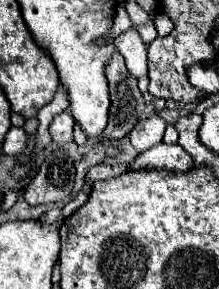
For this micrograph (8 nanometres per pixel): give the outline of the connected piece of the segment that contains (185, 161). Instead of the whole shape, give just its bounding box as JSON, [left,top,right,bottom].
[127,144,193,172]

